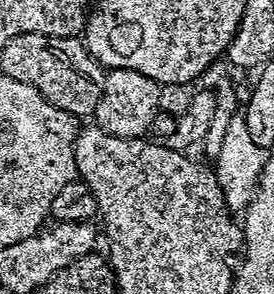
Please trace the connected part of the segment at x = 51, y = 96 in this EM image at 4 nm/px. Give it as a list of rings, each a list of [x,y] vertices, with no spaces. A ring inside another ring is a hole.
[[[35,33],[35,46],[23,50],[27,58],[17,58],[17,66],[23,68],[23,82],[33,86],[43,95],[44,101],[62,111],[70,112],[76,118],[90,117],[103,95],[105,69],[96,62],[82,39],[76,37],[41,38]],[[25,70],[29,72],[25,76]]]

